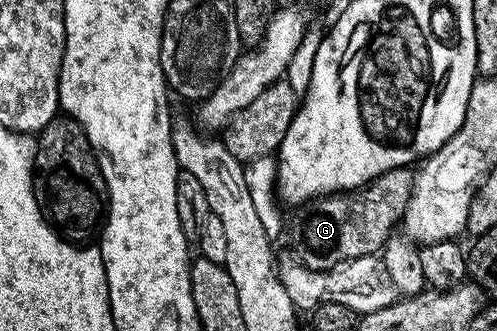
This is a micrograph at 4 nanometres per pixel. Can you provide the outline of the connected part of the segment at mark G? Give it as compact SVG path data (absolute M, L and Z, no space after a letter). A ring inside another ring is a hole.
M411 168L391 169L381 177L375 177L363 189L317 197L315 201L297 208L296 218L290 221L291 252L295 259L306 268L332 269L360 256L379 254L388 238L393 236L395 229L392 228L401 224L410 203L413 180Z

